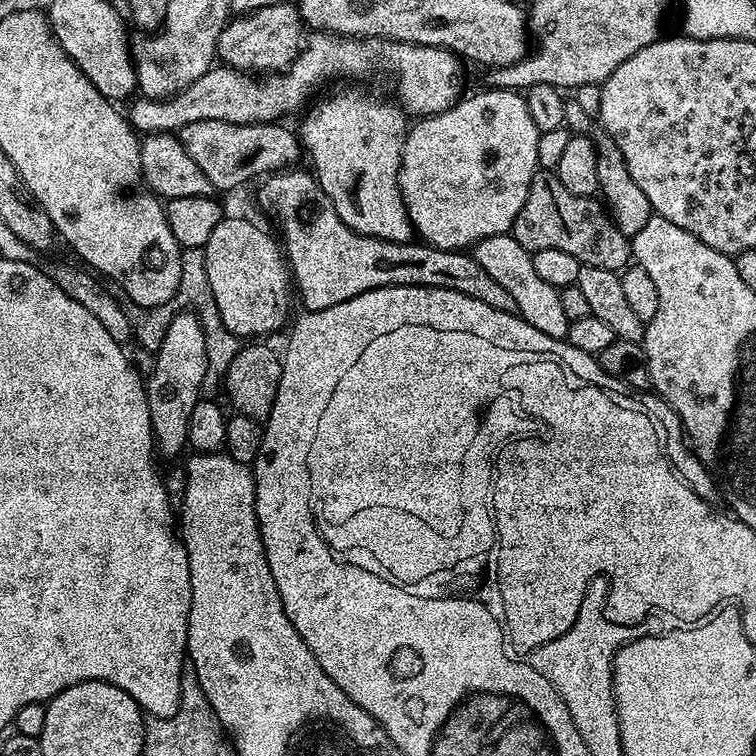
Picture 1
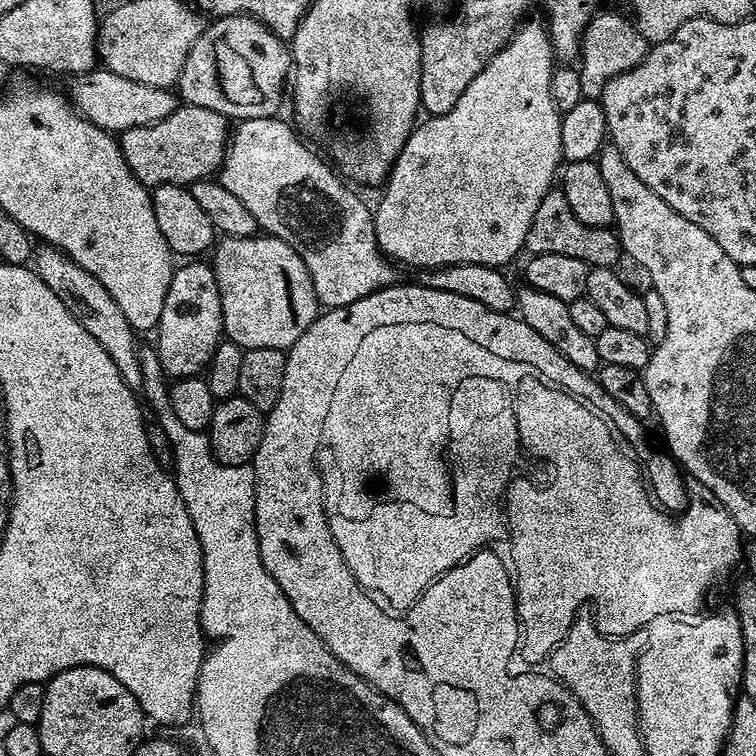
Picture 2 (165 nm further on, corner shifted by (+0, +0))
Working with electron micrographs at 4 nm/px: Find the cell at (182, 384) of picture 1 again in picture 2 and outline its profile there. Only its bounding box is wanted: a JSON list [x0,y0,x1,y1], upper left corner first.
[154,258,224,378]

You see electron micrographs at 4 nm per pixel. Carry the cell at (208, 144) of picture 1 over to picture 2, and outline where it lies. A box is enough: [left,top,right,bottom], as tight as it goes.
[118,103,230,187]

